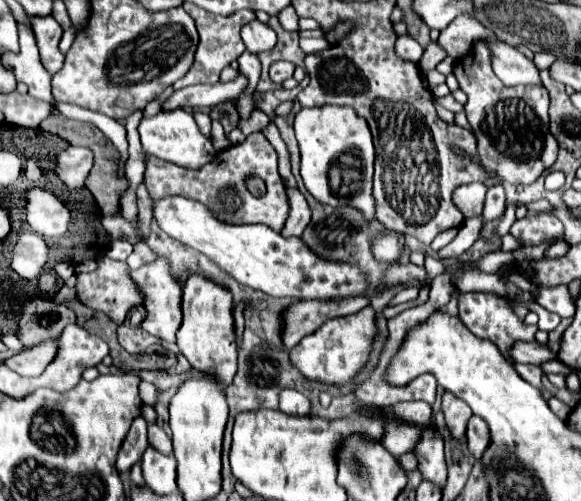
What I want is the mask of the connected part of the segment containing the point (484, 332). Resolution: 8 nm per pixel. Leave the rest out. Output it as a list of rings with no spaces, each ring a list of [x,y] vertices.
[[[458,292],[458,316],[460,316],[460,320],[466,324],[466,328],[474,336],[494,342],[508,362],[512,362],[512,358],[508,356],[508,352],[514,346],[514,342],[518,342],[518,340],[532,342],[534,334],[538,330],[538,326],[530,326],[530,324],[522,322],[514,314],[510,302],[504,296],[498,296],[498,294],[492,294],[492,292],[468,292],[468,294]]]

